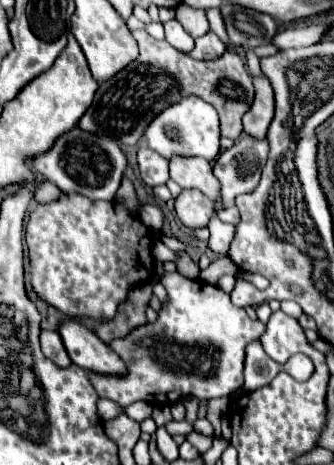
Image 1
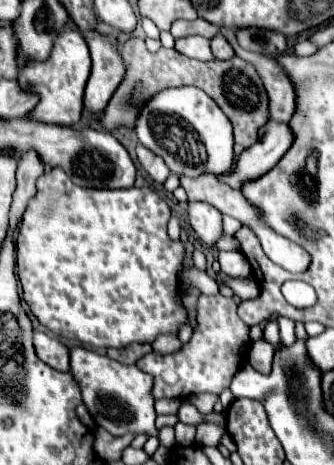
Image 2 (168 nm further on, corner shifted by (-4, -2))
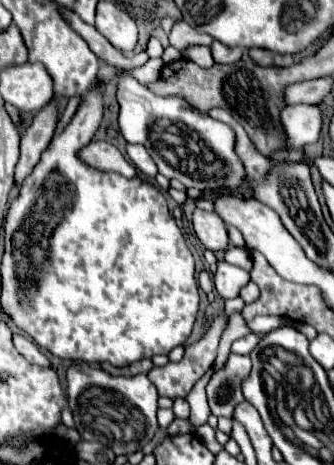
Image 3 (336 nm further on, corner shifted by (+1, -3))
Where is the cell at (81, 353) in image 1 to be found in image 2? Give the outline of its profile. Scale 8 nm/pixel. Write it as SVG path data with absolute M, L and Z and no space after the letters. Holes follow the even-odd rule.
M74 347L70 351L70 367L72 375L82 387L82 397L84 405L96 419L98 427L104 427L112 435L124 435L128 431L132 433L148 433L156 435L154 419L154 399L152 399L152 375L140 371L134 365L122 365L114 359L110 359L104 353L84 349L84 347Z

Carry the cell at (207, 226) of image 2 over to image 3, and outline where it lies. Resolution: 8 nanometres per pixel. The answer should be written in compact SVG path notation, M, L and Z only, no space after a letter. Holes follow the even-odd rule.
M197 208L193 212L193 228L195 228L197 238L203 242L203 246L207 250L221 252L229 246L225 224L215 212L205 212L205 210Z

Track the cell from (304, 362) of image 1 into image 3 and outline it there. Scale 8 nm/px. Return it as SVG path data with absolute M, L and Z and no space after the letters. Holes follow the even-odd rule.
M229 354L229 360L225 362L223 368L219 368L209 384L207 384L207 400L211 414L215 416L233 416L233 410L237 404L241 404L243 392L241 384L249 376L252 362L249 355Z

